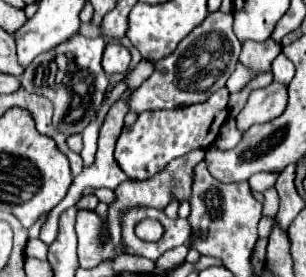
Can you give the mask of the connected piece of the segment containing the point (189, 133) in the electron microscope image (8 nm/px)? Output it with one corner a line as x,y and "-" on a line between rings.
222,88
202,104
192,104
174,110
142,112
134,126
124,128
116,142
116,162
132,180
148,180
162,172
172,160
188,154
194,148
208,148
228,118
228,90

